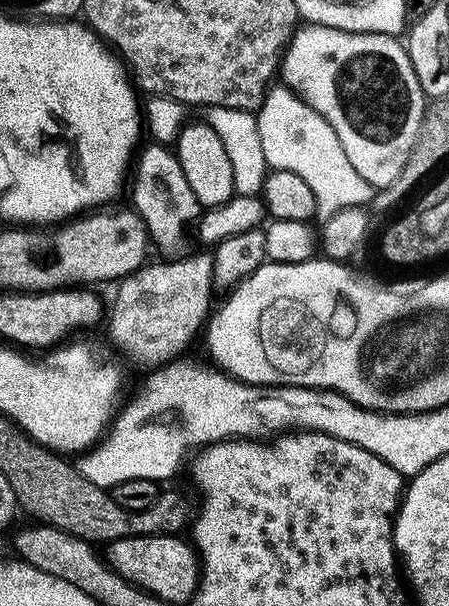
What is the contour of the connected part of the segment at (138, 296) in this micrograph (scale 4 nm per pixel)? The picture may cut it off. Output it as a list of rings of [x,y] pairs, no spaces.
[[[198,254],[179,260],[168,260],[166,264],[156,264],[131,273],[119,283],[113,310],[110,310],[110,336],[127,360],[136,366],[156,370],[179,359],[196,336],[203,331],[212,312],[212,288],[215,289],[215,257]]]

